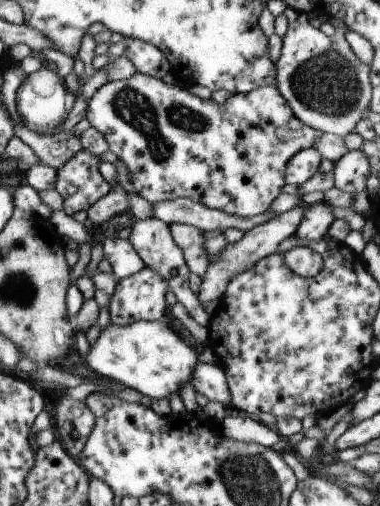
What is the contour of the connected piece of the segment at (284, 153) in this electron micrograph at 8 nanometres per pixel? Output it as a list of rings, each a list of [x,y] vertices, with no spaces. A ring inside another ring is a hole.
[[[140,72],[132,75],[130,79],[106,82],[105,85],[102,85],[90,98],[86,116],[90,125],[96,127],[104,135],[104,139],[108,141],[108,150],[126,164],[127,171],[130,171],[130,179],[132,179],[136,194],[141,195],[146,201],[153,204],[188,198],[196,201],[196,203],[202,203],[202,205],[206,205],[210,209],[223,211],[226,215],[241,218],[253,218],[269,211],[270,206],[279,200],[282,189],[286,186],[285,167],[290,159],[299,151],[311,148],[316,143],[316,139],[323,134],[322,131],[316,131],[314,127],[308,127],[300,119],[296,119],[291,107],[286,99],[282,97],[277,86],[260,87],[260,89],[255,89],[248,93],[233,94],[232,97],[220,104],[212,100],[212,98],[202,100],[198,96],[189,93],[181,85],[168,85],[168,83],[164,83],[163,79],[142,75]]]

